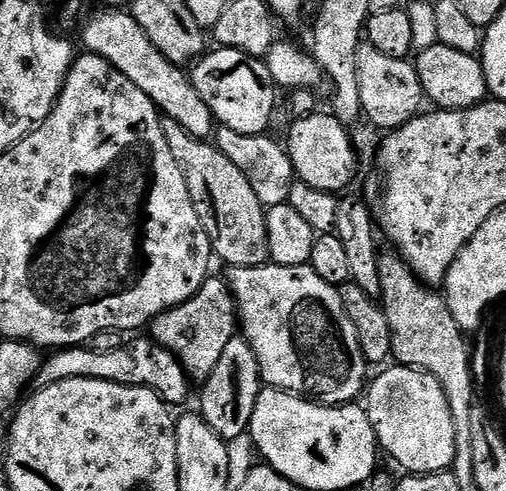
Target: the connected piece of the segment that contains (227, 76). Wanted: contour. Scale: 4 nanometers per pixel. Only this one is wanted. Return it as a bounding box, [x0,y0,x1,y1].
[190,47,274,136]

